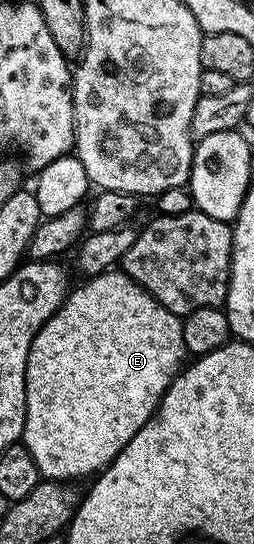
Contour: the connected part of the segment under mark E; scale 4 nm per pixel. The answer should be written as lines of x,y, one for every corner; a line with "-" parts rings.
120,269
104,271
102,275
92,276
82,287
74,286
65,297
65,304
54,313
35,333
35,341
31,341
31,349
27,357
27,369
25,370
25,434
23,436
23,446
31,453
39,473
49,481
77,481
80,475
96,476
105,470
112,463
115,456
123,450
147,425
147,421
157,411
161,405
161,399
165,396
166,389
172,385
182,370
187,359
187,352
183,345
183,325
182,316
171,313
151,293
144,291
135,280
127,277

